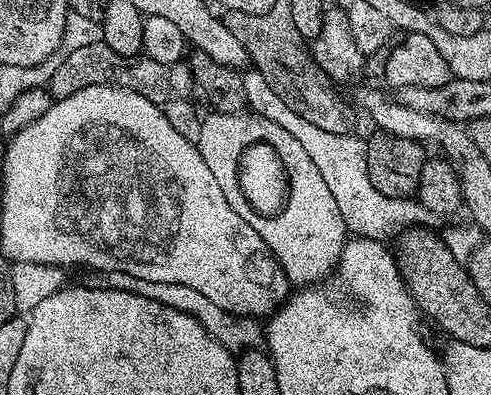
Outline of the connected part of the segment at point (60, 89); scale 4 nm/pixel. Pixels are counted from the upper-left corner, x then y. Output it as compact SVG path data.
M104 41L73 49L63 57L65 58L53 68L47 85L49 93L57 100L71 96L81 88L115 85L129 88L149 98L155 105L164 106L173 100L190 97L195 90L191 67L186 61L162 64L144 54L122 57Z

